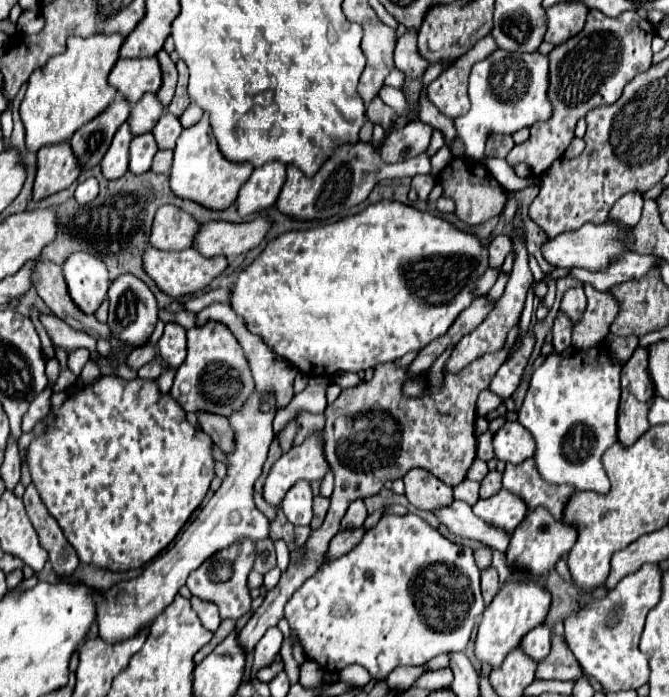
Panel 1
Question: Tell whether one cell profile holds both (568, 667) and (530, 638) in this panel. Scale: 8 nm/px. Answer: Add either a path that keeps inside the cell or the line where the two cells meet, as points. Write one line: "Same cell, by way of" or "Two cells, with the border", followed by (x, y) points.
Two cells, with the border (538, 663), (542, 662), (550, 654), (551, 634), (553, 632)

